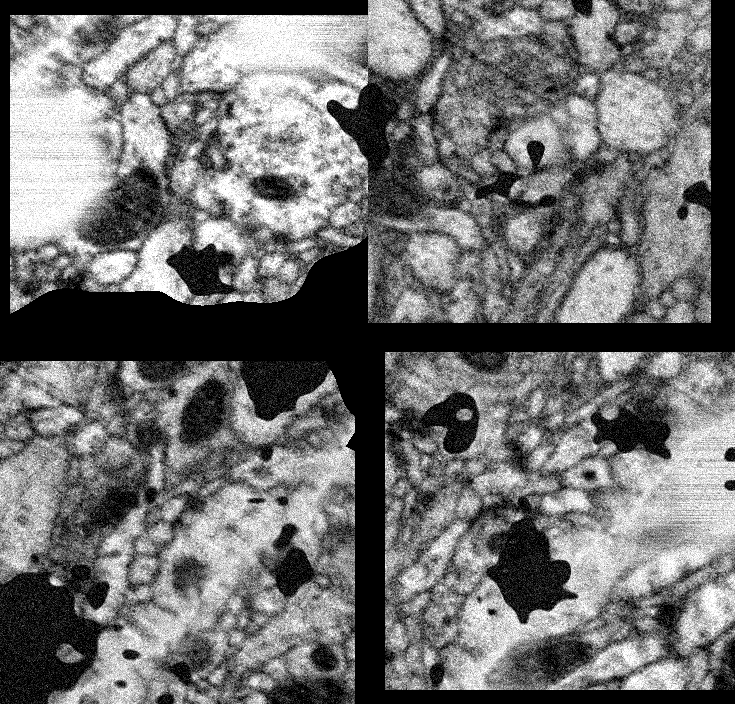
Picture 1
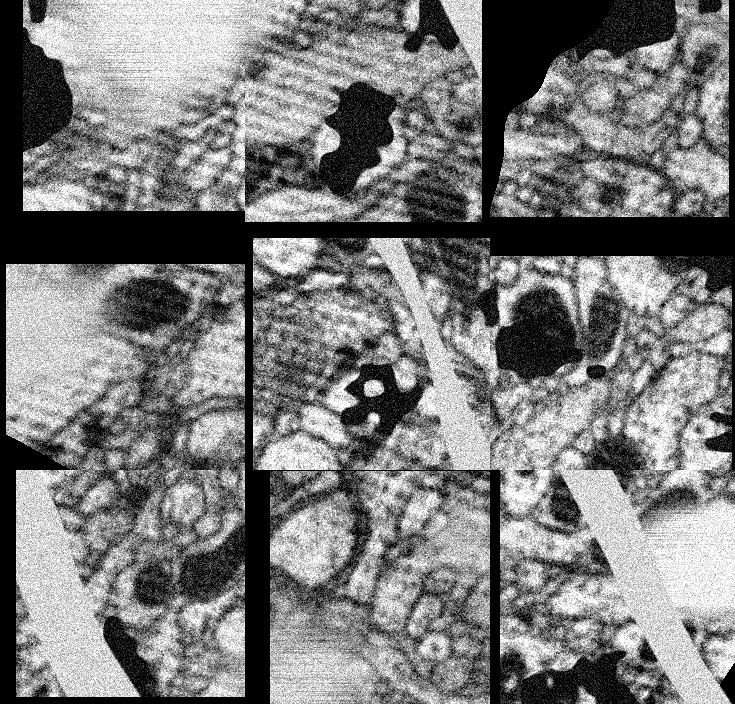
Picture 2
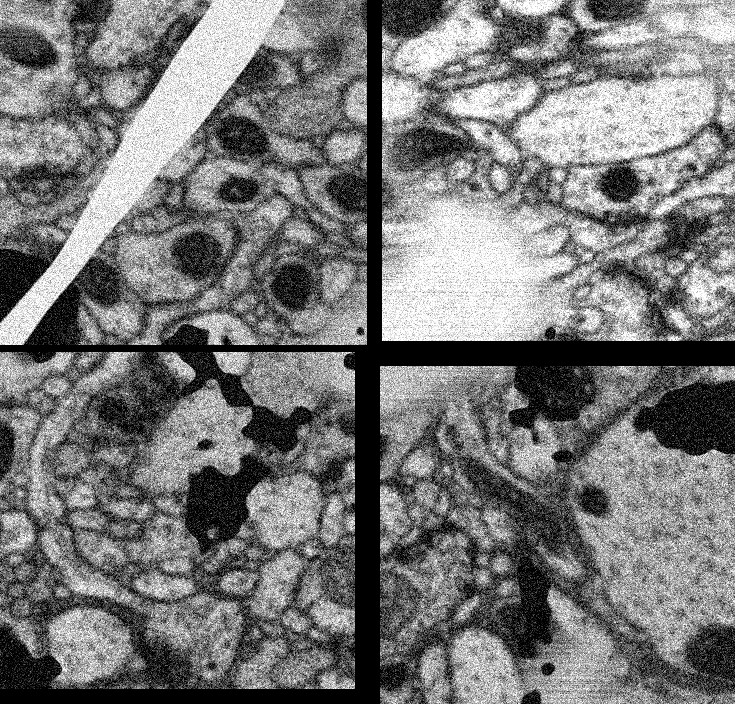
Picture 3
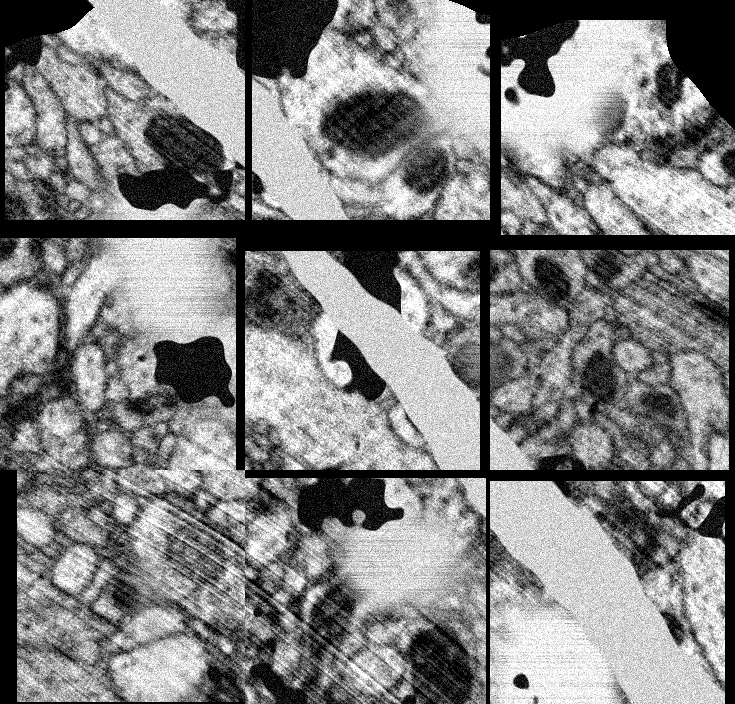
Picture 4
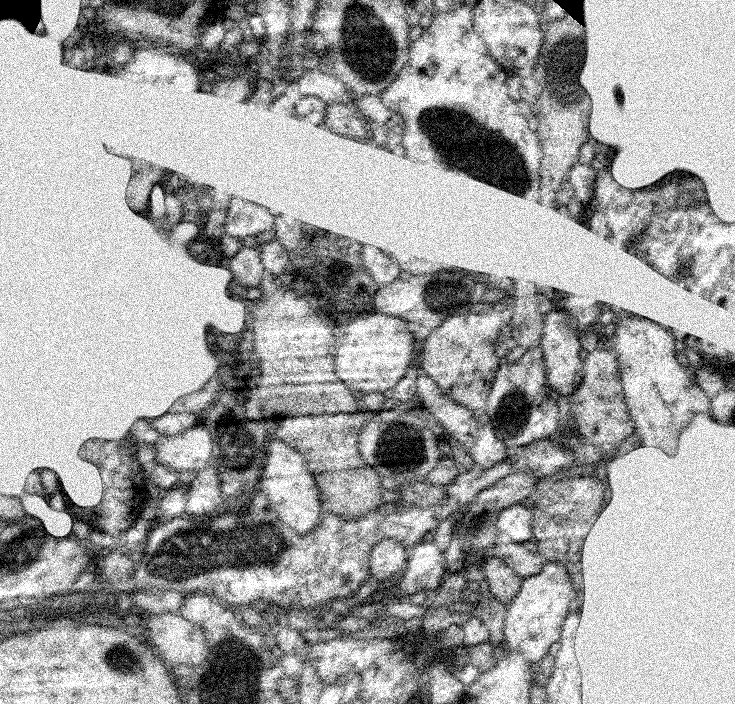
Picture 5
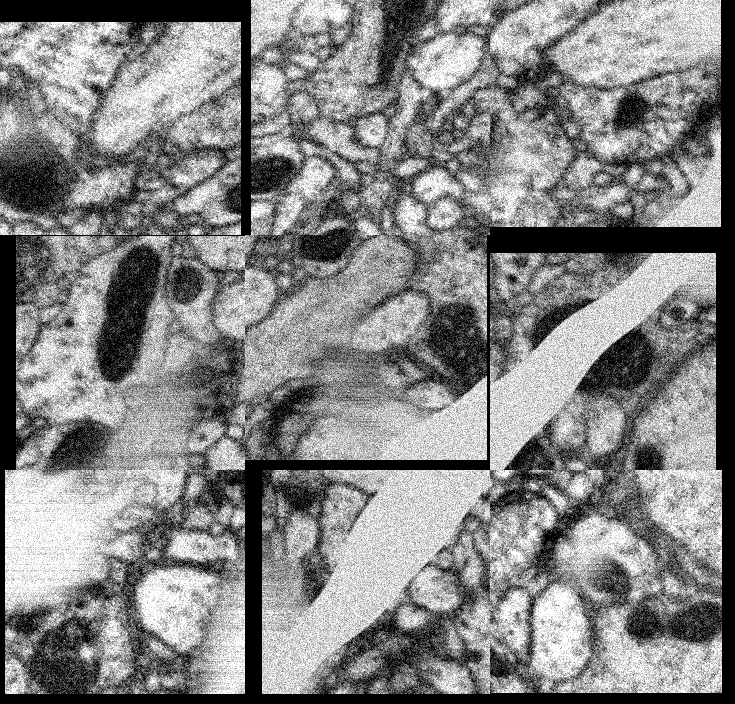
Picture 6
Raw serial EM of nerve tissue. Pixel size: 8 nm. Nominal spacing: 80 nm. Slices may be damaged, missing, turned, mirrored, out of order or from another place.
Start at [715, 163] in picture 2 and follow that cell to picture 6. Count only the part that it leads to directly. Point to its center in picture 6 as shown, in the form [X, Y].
[336, 545]

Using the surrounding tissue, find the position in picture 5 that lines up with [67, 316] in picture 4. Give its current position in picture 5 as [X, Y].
[165, 173]

